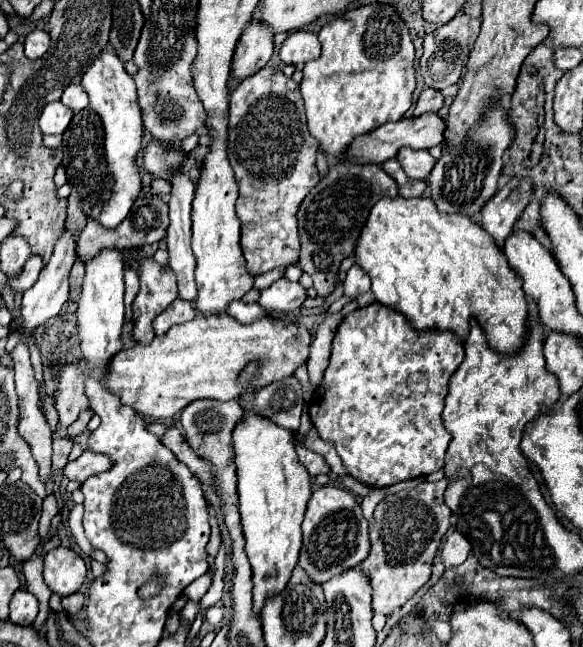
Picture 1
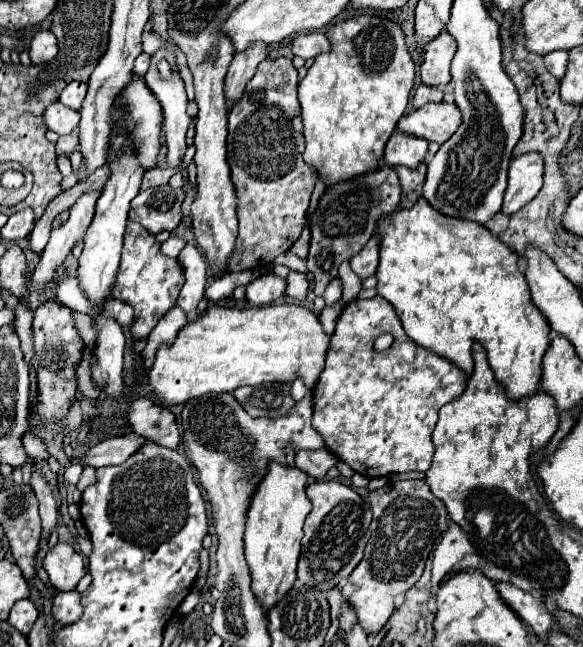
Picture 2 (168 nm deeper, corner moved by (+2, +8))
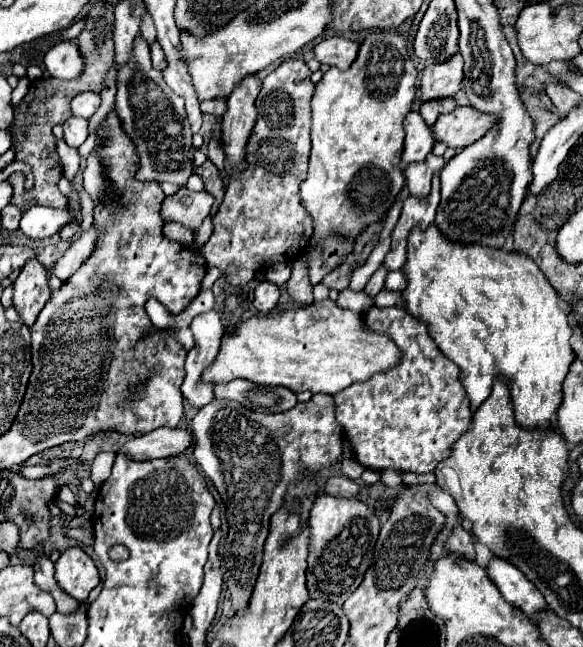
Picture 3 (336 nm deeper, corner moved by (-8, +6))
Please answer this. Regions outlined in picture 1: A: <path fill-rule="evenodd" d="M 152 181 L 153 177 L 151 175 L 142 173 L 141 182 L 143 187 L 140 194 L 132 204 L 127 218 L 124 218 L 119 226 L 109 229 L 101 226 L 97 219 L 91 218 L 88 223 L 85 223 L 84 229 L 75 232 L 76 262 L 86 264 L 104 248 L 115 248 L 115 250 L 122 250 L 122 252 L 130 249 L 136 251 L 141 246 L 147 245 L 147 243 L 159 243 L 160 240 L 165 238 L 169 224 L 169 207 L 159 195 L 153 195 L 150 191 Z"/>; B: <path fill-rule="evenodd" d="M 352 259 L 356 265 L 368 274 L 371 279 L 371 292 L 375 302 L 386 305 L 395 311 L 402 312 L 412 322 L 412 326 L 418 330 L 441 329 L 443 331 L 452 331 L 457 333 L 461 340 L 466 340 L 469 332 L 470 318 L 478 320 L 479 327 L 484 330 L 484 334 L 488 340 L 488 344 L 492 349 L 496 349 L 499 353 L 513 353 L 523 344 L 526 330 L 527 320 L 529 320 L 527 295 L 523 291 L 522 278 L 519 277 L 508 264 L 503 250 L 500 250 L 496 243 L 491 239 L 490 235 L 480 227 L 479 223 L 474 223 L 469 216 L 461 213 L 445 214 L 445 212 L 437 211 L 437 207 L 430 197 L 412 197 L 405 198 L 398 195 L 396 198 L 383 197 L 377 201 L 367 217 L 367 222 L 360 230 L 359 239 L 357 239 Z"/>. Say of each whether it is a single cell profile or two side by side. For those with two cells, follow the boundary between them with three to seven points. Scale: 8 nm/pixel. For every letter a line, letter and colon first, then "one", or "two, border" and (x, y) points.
A: one
B: one

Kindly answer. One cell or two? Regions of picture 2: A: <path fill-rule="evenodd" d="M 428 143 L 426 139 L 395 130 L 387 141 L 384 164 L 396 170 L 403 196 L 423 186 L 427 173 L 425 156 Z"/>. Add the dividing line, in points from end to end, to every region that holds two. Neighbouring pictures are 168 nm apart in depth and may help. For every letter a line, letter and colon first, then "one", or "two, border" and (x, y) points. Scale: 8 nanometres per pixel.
A: two, border (425, 160), (423, 159), (413, 168), (405, 165), (399, 165), (394, 168)

